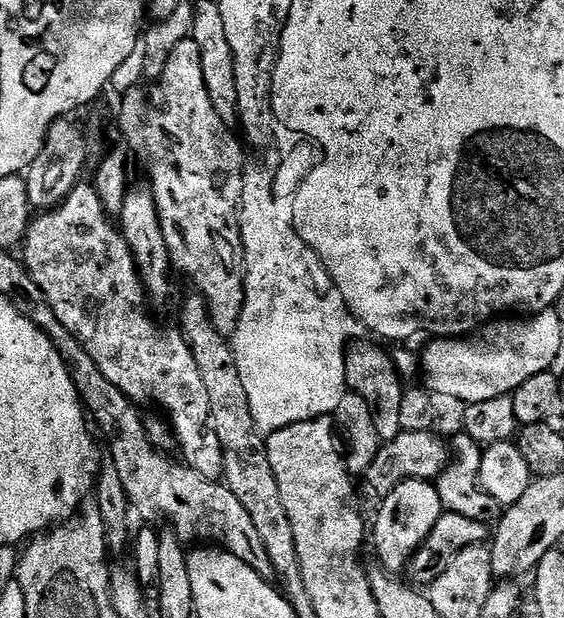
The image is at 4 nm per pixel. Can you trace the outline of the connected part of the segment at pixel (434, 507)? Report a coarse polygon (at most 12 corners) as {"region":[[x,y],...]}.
{"region":[[406,479],[374,523],[377,562],[407,570],[444,513],[433,482]]}

